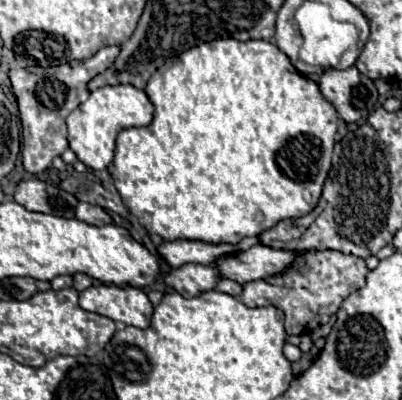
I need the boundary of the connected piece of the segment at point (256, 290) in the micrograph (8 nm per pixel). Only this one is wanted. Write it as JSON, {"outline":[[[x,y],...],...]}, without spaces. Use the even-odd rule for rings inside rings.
{"outline":[[[302,250],[294,252],[292,264],[288,264],[284,272],[242,284],[240,300],[250,308],[276,306],[286,316],[286,334],[306,334],[322,324],[328,324],[330,316],[340,308],[340,302],[364,286],[366,274],[366,262],[358,256],[338,250]]]}

